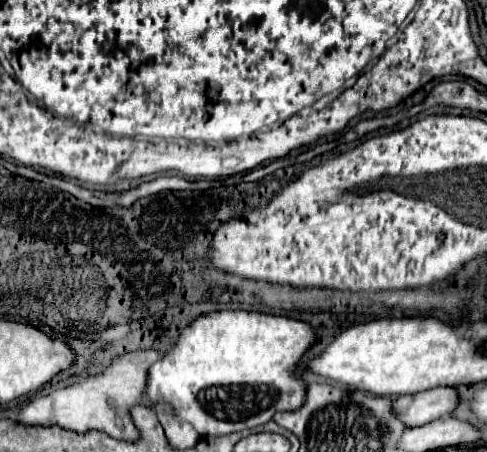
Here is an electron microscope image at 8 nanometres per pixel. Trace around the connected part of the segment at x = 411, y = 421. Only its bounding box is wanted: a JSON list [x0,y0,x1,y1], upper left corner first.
[392,388,456,426]

